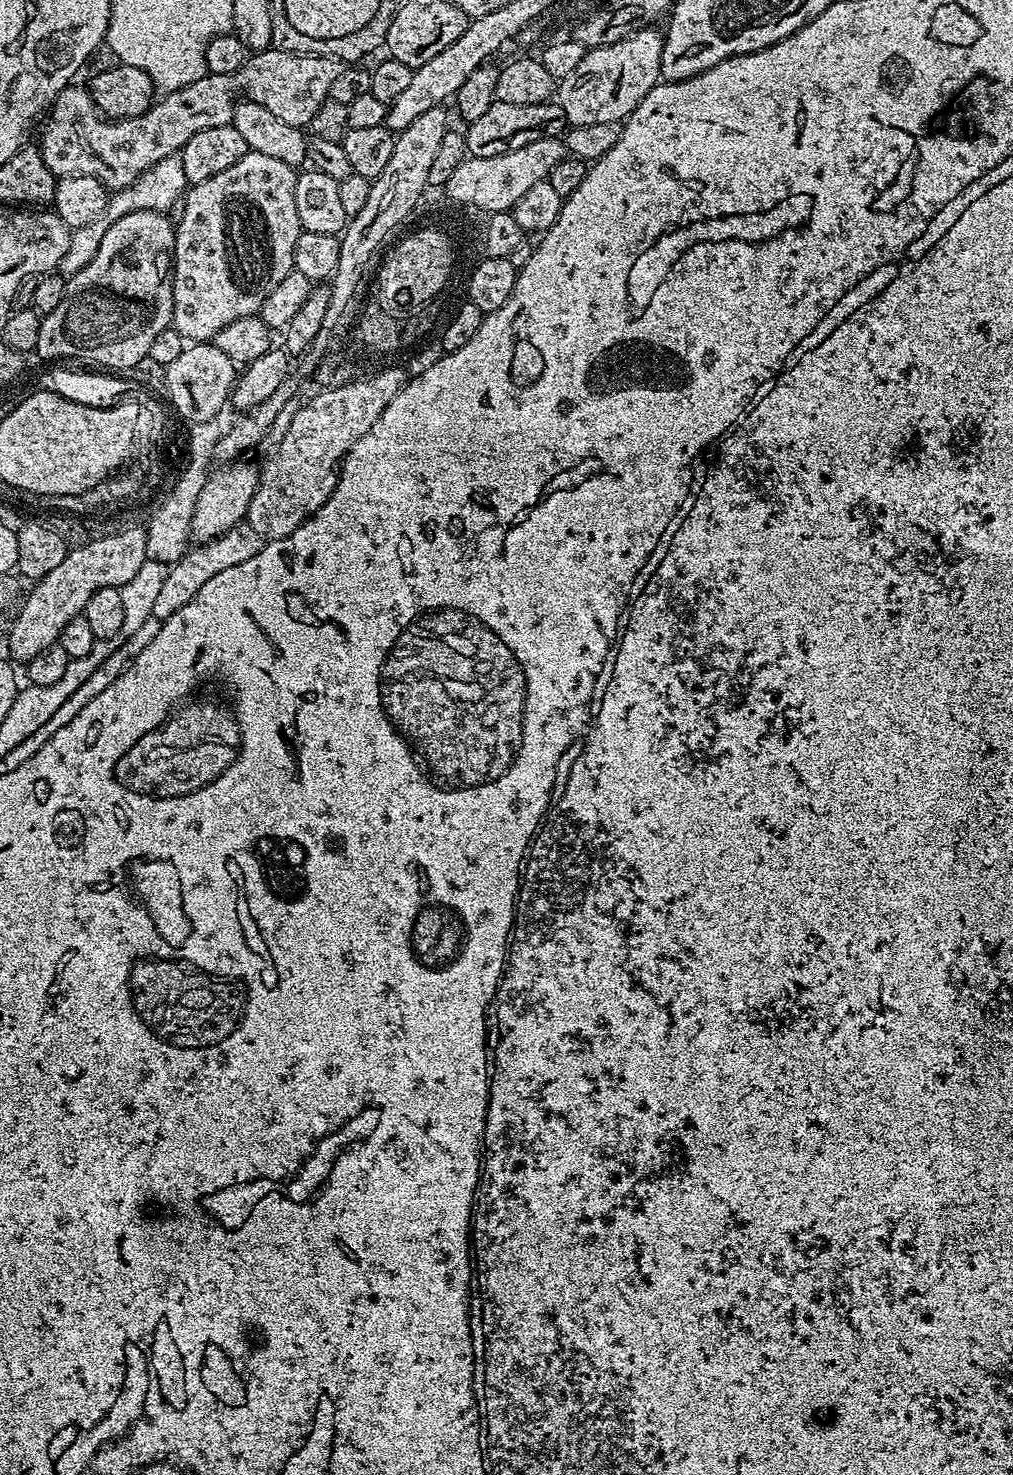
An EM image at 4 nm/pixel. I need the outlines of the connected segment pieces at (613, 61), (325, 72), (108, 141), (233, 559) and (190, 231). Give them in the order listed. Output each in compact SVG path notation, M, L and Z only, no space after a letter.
M653 26L638 30L613 44L587 49L582 62L578 62L572 73L558 84L558 102L569 125L594 126L594 122L620 124L627 120L638 102L642 102L642 98L646 98L661 79L663 45L661 29Z
M274 47L249 55L248 60L252 64L250 70L268 70L264 76L268 80L264 96L260 94L260 104L266 102L266 110L270 110L270 114L282 118L282 122L290 122L290 126L295 128L311 125L314 114L318 114L318 106L330 99L330 86L334 86L334 78L338 78L342 67L334 58L299 56L279 52Z
M76 87L63 88L58 94L47 117L44 137L38 141L46 166L58 178L93 176L110 190L128 188L146 169L167 156L179 153L186 146L184 138L194 138L194 132L186 132L186 94L184 100L180 98L178 110L172 102L172 114L178 112L180 128L178 132L170 132L170 102L165 102L163 98L157 99L141 116L109 120L100 115L99 108L92 101L91 91L87 87Z
M241 522L218 538L189 547L184 557L169 567L166 583L162 585L162 591L154 602L152 616L163 622L170 618L170 614L178 614L178 610L182 610L182 606L186 606L186 602L190 602L190 598L194 598L194 594L198 594L198 590L210 582L210 578L222 574L222 570L230 570L230 566L238 566L241 562L254 558L254 554L264 549L265 543L265 537L258 530Z
M249 151L242 158L238 158L238 162L234 162L234 166L230 166L230 170L222 170L222 174L214 174L214 178L206 178L206 182L191 185L187 189L186 195L182 200L184 213L180 216L180 224L178 220L178 223L175 225L176 250L172 265L174 314L172 315L171 323L171 327L176 328L178 334L184 336L185 341L215 341L218 330L222 330L222 326L230 326L230 322L234 322L238 318L257 315L262 302L266 302L266 298L270 298L270 294L278 286L278 282L282 282L282 278L286 278L286 274L294 271L292 266L294 262L294 246L298 242L302 231L298 222L298 209L294 206L294 186L296 185L297 175L297 169L290 167L286 162L282 162L281 159L270 158L267 154L258 154L257 152Z

